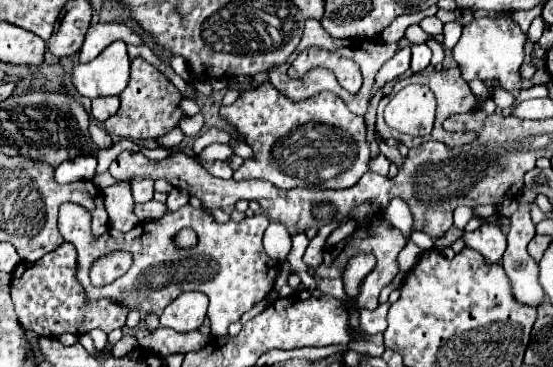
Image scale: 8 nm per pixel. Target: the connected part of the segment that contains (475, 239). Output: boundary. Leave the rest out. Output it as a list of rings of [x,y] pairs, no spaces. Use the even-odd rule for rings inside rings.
[[[481,225],[479,229],[465,233],[463,241],[467,247],[473,247],[475,251],[479,251],[489,263],[501,261],[507,249],[507,237],[497,225]]]

